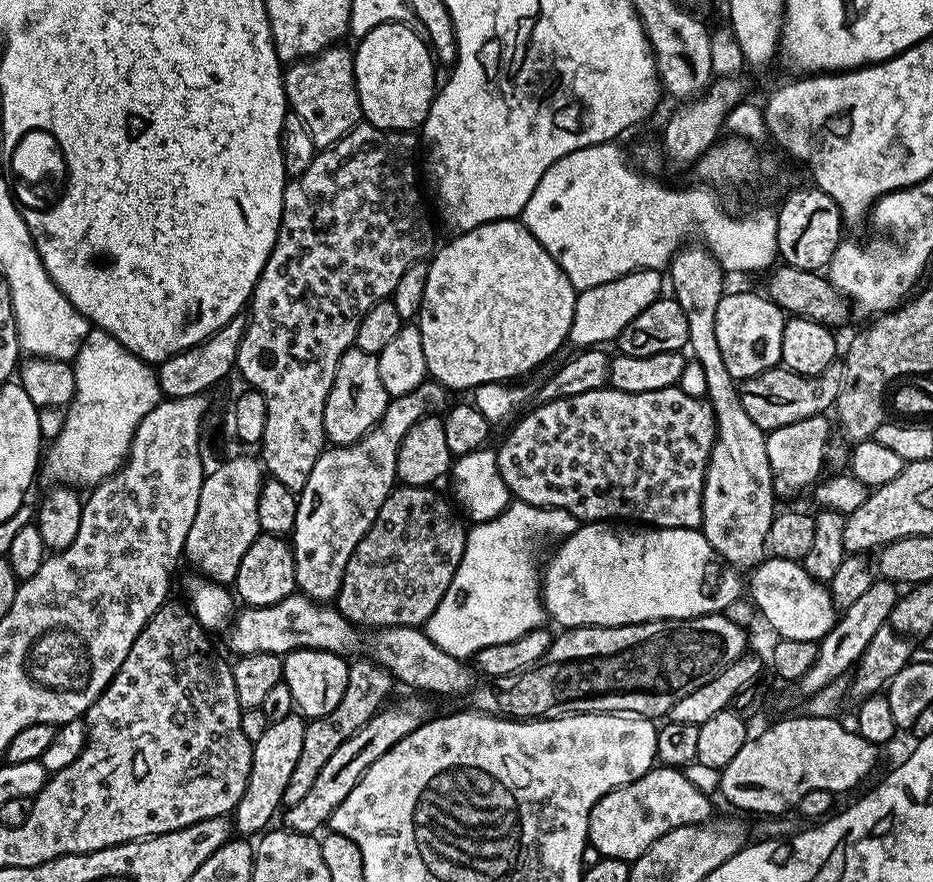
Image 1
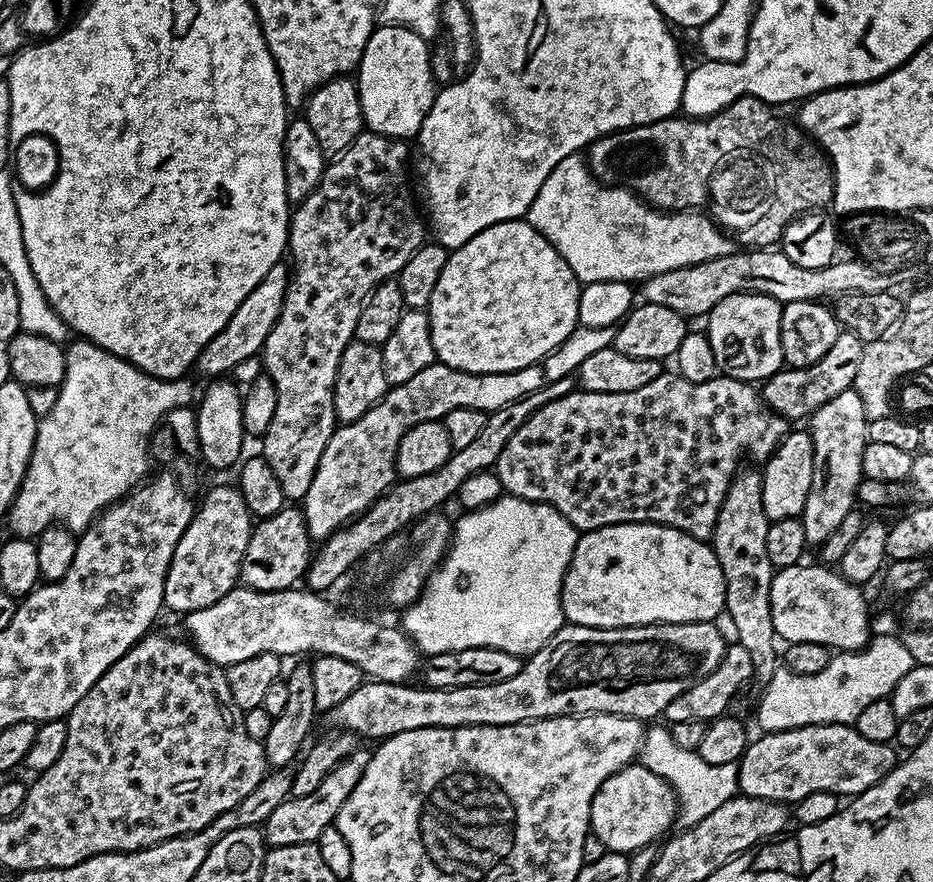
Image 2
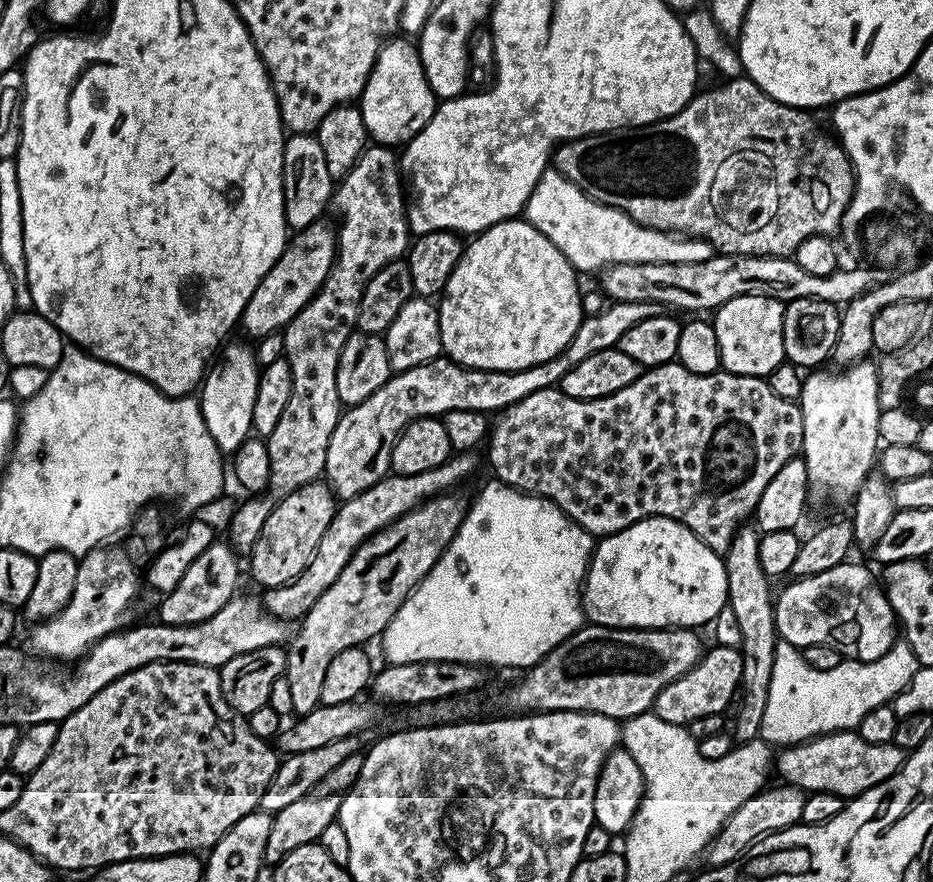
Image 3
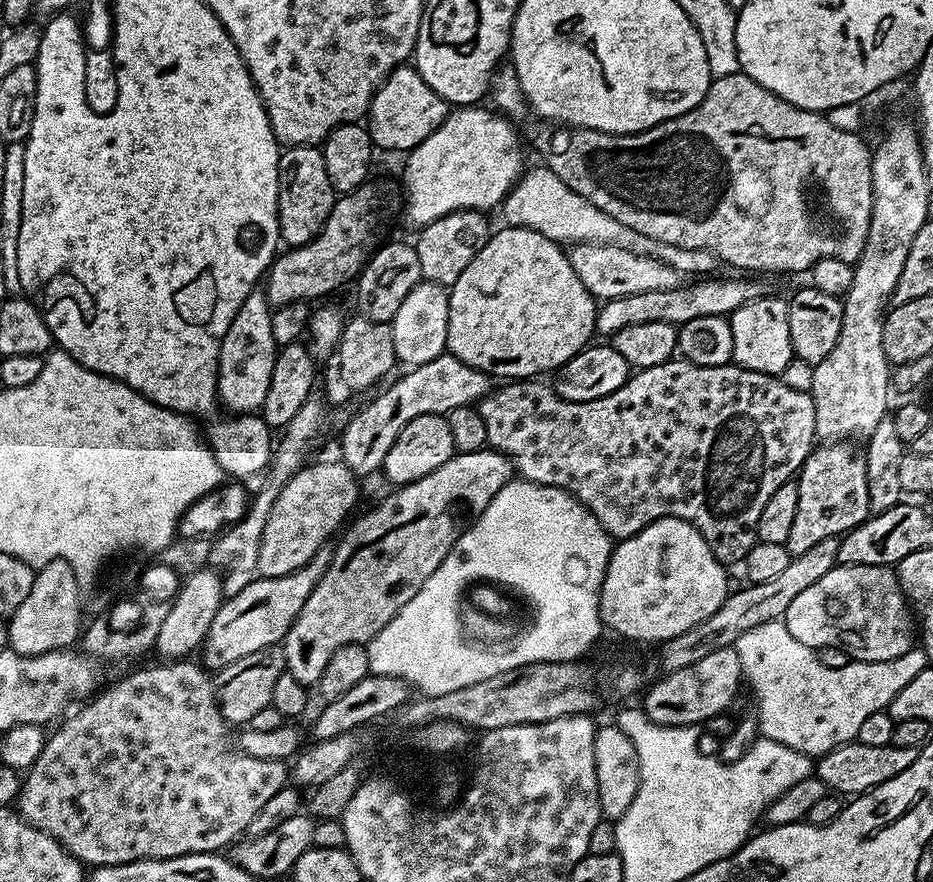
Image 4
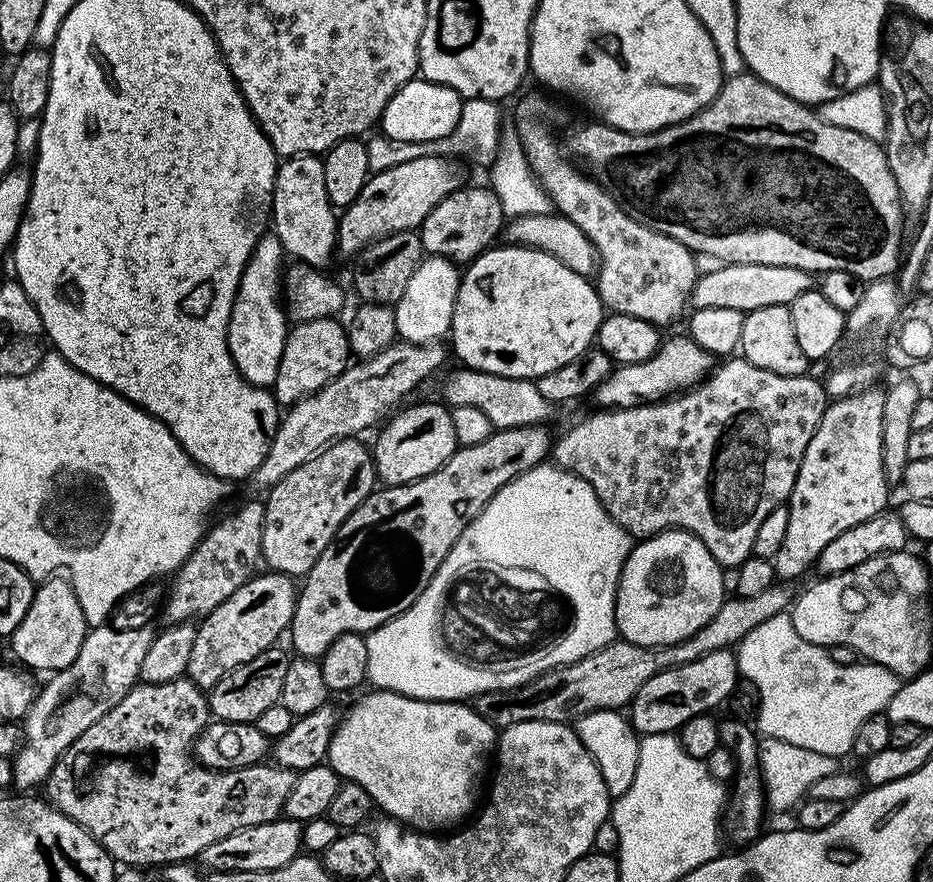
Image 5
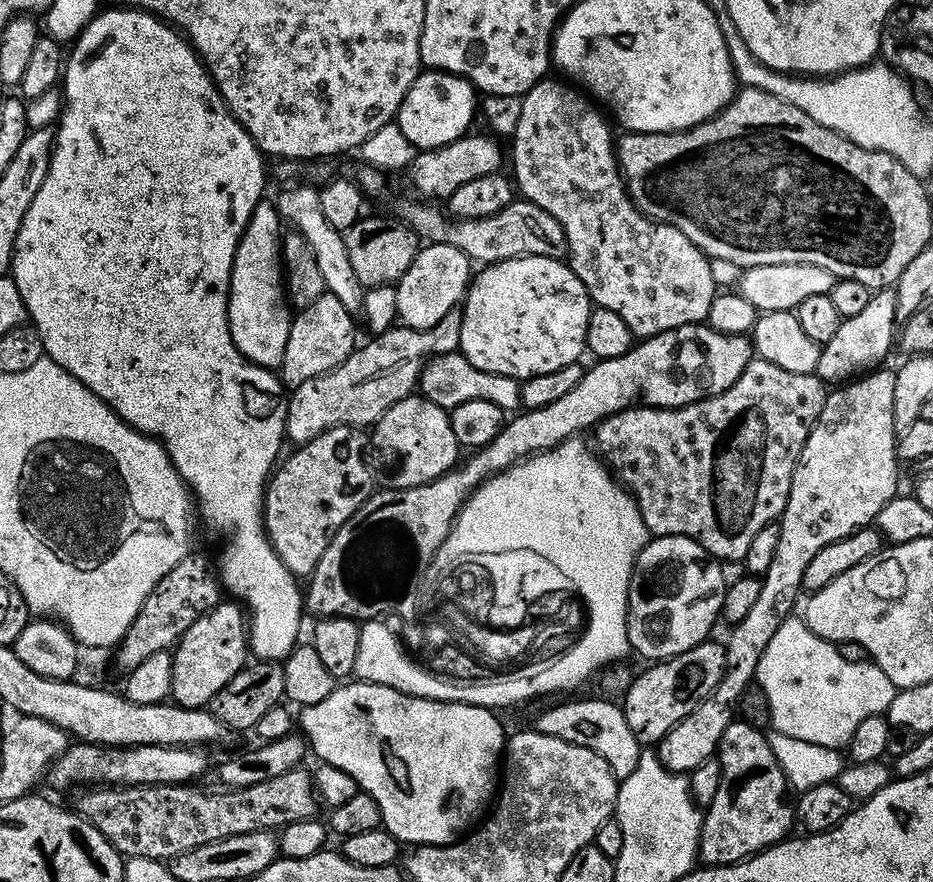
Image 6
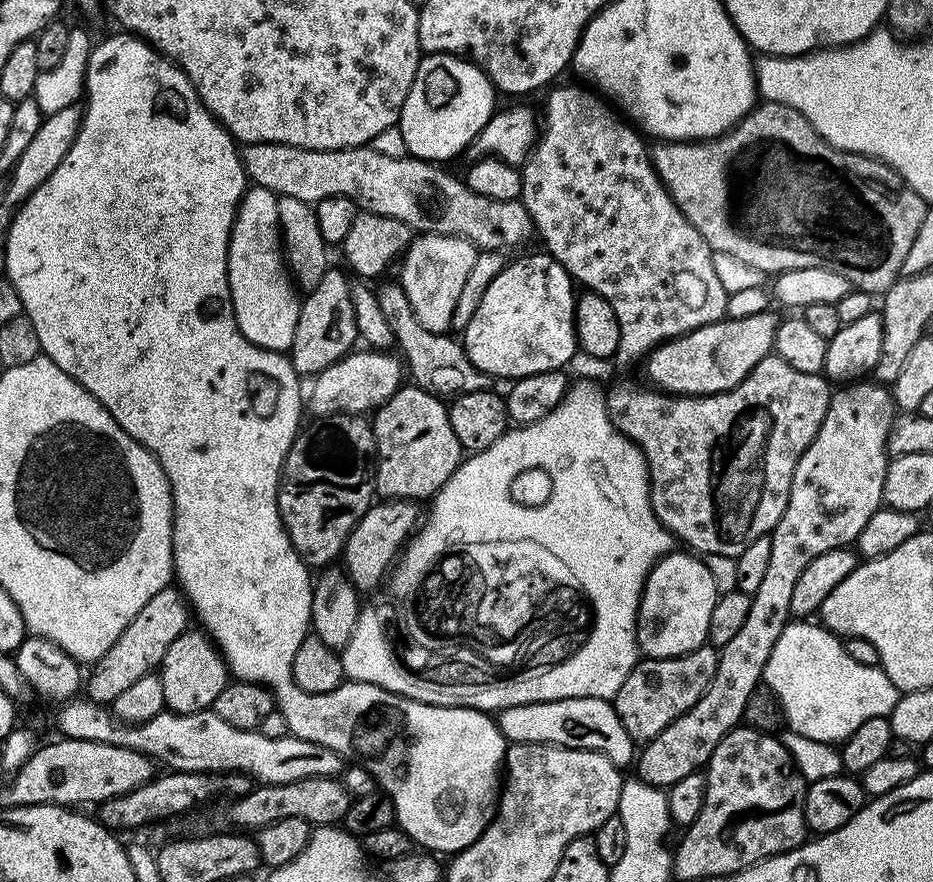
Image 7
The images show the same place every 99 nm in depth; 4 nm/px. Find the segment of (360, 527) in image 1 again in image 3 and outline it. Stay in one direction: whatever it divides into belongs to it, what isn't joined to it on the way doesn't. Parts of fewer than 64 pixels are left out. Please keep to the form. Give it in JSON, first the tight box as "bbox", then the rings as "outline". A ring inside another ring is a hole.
{"bbox":[324,302,661,501],"outline":[[[654,302],[609,303],[598,314],[585,315],[584,319],[580,321],[574,338],[570,338],[567,346],[554,358],[522,370],[503,372],[502,370],[466,368],[447,358],[437,358],[422,366],[414,366],[405,372],[393,374],[387,382],[378,386],[378,390],[374,390],[374,394],[370,394],[370,398],[366,398],[366,402],[358,402],[341,411],[340,420],[334,426],[334,434],[330,434],[330,446],[326,446],[324,476],[328,487],[341,501],[362,494],[362,490],[370,490],[370,486],[374,486],[374,482],[389,475],[392,467],[392,451],[402,430],[410,422],[421,420],[427,416],[443,418],[450,410],[478,410],[485,414],[499,414],[514,402],[522,402],[522,398],[526,398],[526,394],[534,394],[534,390],[557,387],[562,374],[566,374],[566,370],[574,370],[574,366],[578,366],[578,362],[590,358],[590,354],[598,354],[598,350],[617,347],[622,334],[626,334],[626,330],[630,330],[630,326],[638,326],[638,322],[646,322],[646,318],[654,318],[661,315],[661,312],[661,305]]]}

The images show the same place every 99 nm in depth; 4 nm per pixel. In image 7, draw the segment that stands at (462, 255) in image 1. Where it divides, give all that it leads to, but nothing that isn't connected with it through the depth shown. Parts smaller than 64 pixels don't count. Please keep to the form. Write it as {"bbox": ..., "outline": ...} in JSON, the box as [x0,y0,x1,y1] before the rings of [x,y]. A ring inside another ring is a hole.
{"bbox":[462,254,578,382],"outline":[[[541,254],[541,256],[524,256],[521,260],[505,263],[504,268],[492,282],[486,286],[486,294],[482,294],[482,302],[478,302],[478,310],[474,310],[474,318],[462,329],[462,343],[470,362],[475,368],[487,374],[489,378],[505,376],[508,382],[521,380],[523,376],[530,374],[542,374],[543,372],[559,372],[572,360],[572,355],[577,355],[578,345],[576,342],[576,298],[577,293],[574,289],[574,281],[565,268],[561,266],[552,256]]]}

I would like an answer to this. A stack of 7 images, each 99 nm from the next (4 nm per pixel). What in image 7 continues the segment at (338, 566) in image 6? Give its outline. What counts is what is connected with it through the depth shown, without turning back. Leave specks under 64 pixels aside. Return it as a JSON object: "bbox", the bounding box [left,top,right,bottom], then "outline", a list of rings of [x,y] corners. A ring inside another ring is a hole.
{"bbox":[342,312,781,594],"outline":[[[774,312],[715,320],[675,340],[664,341],[643,361],[642,367],[648,371],[647,383],[673,396],[713,396],[730,391],[752,373],[762,358],[773,355],[776,331],[781,322],[781,317]],[[381,499],[373,503],[362,519],[348,535],[342,553],[342,567],[352,580],[356,591],[361,594],[372,592],[380,584],[380,579],[388,572],[388,567],[397,563],[402,549],[412,539],[422,520],[422,512],[410,500]]]}

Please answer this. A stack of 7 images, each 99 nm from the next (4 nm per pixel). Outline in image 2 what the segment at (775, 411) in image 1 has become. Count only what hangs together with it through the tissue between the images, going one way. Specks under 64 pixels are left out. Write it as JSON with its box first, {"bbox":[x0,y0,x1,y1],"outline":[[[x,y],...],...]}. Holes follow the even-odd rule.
{"bbox":[762,330,865,422],"outline":[[[842,330],[830,346],[830,350],[818,362],[805,368],[789,368],[787,366],[769,376],[762,384],[762,395],[765,404],[789,422],[803,418],[811,418],[830,398],[838,398],[838,394],[849,391],[855,385],[858,374],[858,362],[862,362],[865,341],[859,340],[853,332]]]}

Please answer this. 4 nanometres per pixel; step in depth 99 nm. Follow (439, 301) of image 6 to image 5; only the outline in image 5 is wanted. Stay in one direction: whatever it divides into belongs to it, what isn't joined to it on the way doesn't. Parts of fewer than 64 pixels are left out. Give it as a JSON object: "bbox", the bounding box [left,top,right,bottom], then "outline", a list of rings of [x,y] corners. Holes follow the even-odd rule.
{"bbox":[395,255,462,344],"outline":[[[425,255],[410,277],[406,294],[395,304],[396,331],[407,343],[430,344],[449,335],[462,272],[451,260]],[[444,336],[444,337],[440,337]]]}

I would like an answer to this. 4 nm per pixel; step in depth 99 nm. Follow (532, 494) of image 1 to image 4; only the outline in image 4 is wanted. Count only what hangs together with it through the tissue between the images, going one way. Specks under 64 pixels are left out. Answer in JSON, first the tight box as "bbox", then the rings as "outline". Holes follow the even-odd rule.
{"bbox":[478,358,817,565],"outline":[[[673,358],[649,368],[639,369],[635,374],[629,375],[625,382],[614,394],[606,398],[598,398],[594,402],[570,402],[562,399],[556,393],[555,387],[539,384],[536,378],[516,378],[511,382],[504,382],[501,386],[493,387],[491,392],[481,396],[478,407],[482,414],[482,422],[486,422],[486,438],[488,447],[501,452],[512,461],[513,469],[518,473],[519,479],[529,480],[535,484],[545,484],[566,490],[575,500],[582,502],[598,518],[602,530],[606,530],[613,541],[619,542],[641,532],[656,520],[662,518],[678,518],[690,522],[698,534],[710,546],[713,561],[724,564],[739,565],[750,554],[756,545],[756,527],[758,517],[766,502],[770,502],[770,494],[778,490],[778,486],[789,483],[799,473],[800,468],[811,454],[817,443],[816,415],[811,391],[795,388],[792,384],[783,384],[780,376],[767,376],[765,372],[746,370],[739,364],[723,364],[722,366],[698,366],[690,364],[680,358]]]}

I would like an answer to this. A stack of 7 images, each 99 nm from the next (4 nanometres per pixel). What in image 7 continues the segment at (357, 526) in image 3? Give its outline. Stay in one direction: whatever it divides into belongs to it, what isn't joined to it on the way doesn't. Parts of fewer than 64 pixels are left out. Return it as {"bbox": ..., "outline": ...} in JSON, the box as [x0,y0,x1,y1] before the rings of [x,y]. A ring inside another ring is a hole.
{"bbox":[158,630,230,714],"outline":[[[189,630],[174,638],[170,650],[166,650],[166,658],[162,658],[158,675],[162,682],[165,709],[178,714],[194,714],[211,709],[214,698],[218,698],[218,694],[222,694],[230,682],[228,666],[220,649],[203,630]]]}

